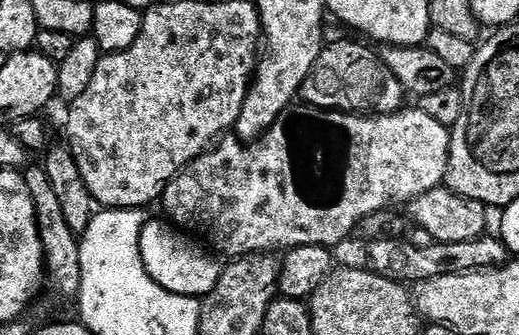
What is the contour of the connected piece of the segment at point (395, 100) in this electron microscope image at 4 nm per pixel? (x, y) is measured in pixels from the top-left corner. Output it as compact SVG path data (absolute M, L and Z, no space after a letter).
M353 39L326 42L307 81L303 81L300 98L310 107L348 111L350 115L390 115L402 110L404 103L401 102L407 99L404 85L387 69L380 54L365 43L356 43Z

